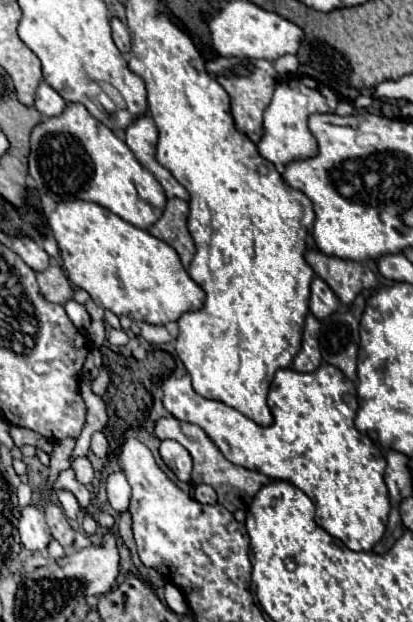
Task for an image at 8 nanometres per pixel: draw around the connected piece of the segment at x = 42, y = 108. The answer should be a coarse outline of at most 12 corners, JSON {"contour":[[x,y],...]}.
{"contour":[[42,82],[34,106],[46,118],[60,116],[66,102]]}

